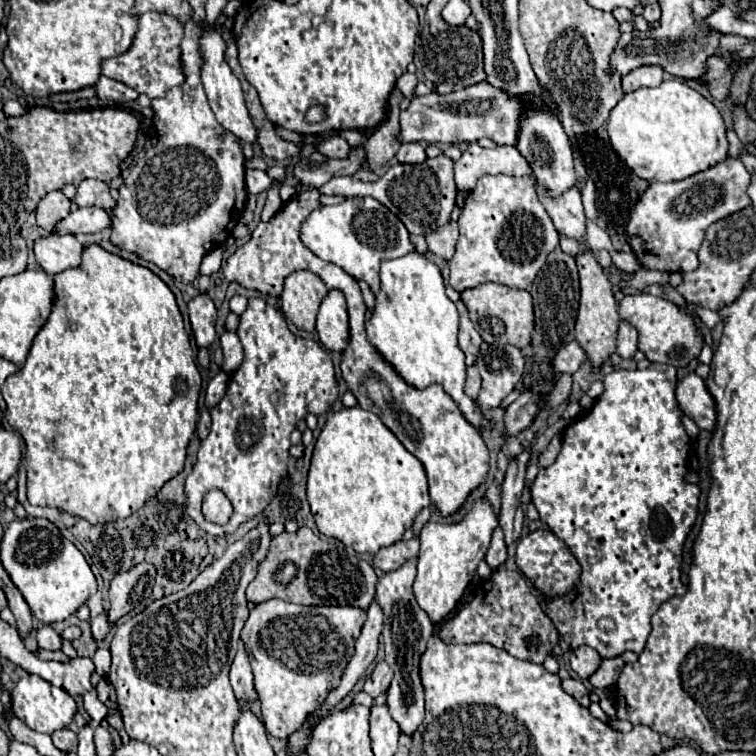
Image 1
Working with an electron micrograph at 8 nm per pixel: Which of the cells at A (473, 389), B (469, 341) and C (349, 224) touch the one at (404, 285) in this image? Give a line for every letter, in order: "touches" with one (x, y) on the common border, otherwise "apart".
A: touches (464, 386)
B: touches (457, 335)
C: touches (387, 259)

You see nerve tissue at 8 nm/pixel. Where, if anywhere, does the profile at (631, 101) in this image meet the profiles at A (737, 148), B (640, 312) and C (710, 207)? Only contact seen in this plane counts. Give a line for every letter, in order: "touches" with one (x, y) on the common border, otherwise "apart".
A: touches (727, 142)
B: apart
C: touches (691, 175)

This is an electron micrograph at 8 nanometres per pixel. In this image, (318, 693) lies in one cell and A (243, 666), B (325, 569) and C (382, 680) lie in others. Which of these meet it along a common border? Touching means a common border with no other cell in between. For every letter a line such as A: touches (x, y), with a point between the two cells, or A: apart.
A: touches (251, 669)
B: touches (309, 605)
C: apart

